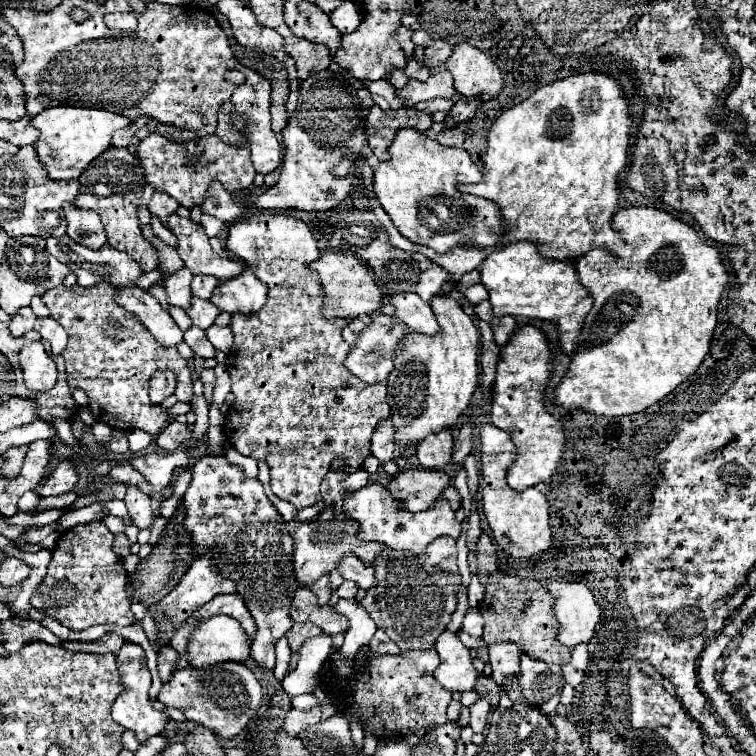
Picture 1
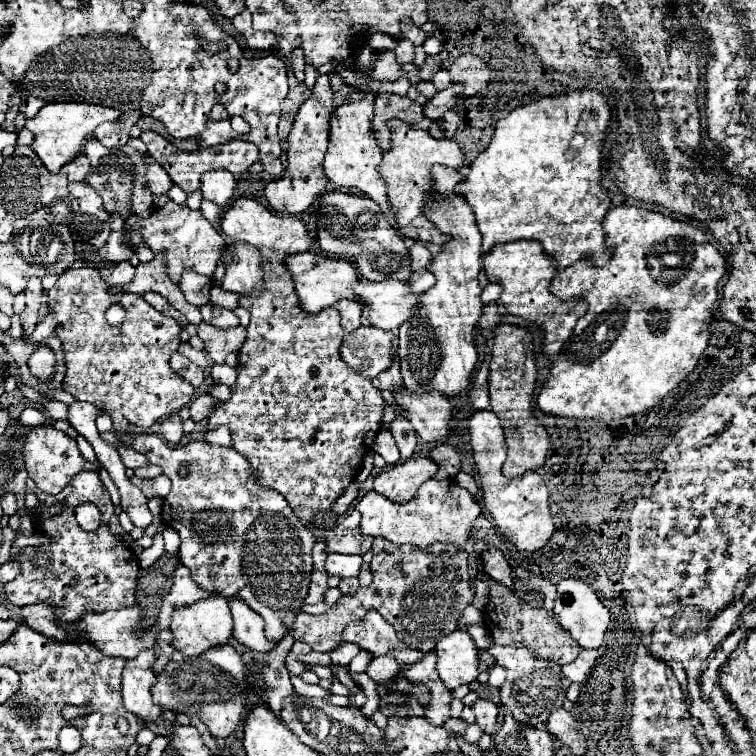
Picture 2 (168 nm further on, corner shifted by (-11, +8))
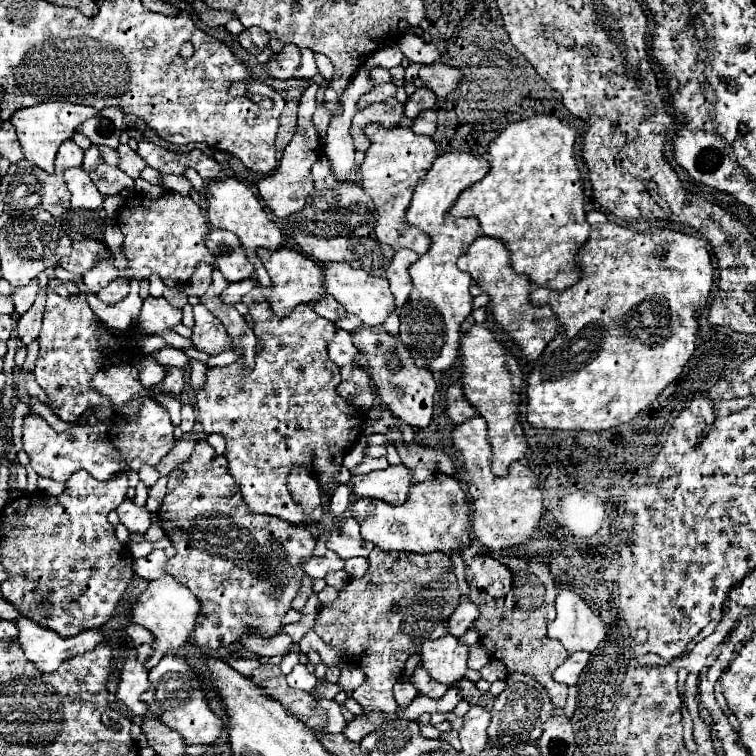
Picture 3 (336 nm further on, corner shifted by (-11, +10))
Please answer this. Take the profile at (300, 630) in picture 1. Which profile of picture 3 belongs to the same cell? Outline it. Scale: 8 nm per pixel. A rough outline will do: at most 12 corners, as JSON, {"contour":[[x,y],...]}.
{"contour":[[383,551],[313,631],[367,681],[363,715],[449,633],[461,601],[445,553]]}

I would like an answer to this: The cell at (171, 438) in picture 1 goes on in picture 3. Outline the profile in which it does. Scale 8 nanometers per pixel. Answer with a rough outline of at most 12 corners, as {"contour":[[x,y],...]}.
{"contour":[[157,401],[63,433],[23,419],[39,477],[101,481],[159,463],[175,437]]}

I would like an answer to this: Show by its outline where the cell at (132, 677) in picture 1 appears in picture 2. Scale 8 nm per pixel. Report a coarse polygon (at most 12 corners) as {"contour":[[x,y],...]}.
{"contour":[[155,653],[127,661],[123,705],[143,721],[163,713],[151,699]]}

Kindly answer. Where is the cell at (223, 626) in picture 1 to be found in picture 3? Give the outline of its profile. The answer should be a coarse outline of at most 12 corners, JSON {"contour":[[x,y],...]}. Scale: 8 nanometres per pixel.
{"contour":[[165,575],[151,581],[133,621],[155,635],[155,651],[189,641],[201,599]]}

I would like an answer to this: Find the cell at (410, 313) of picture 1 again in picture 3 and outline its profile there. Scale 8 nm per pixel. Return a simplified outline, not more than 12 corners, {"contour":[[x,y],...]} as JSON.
{"contour":[[321,263],[327,293],[365,325],[397,311],[389,281]]}

